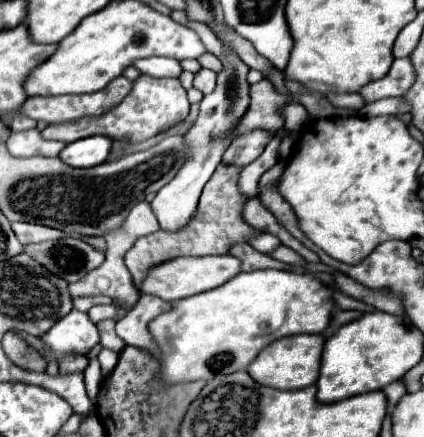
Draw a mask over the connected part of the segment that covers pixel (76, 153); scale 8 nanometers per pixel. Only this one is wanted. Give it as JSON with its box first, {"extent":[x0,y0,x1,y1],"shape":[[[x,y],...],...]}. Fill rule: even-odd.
{"extent":[60,136,112,168],"shape":[[[88,136],[68,144],[60,158],[74,168],[94,168],[108,160],[112,140],[108,136]]]}

